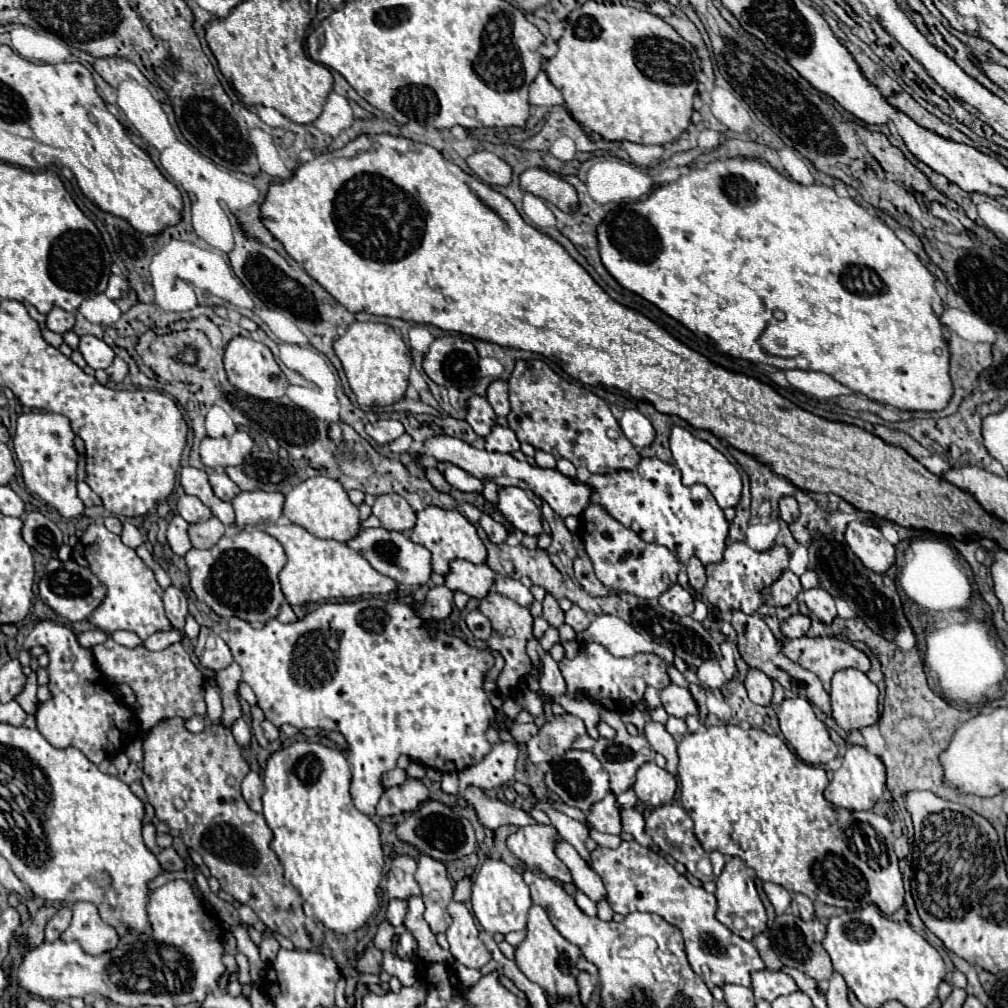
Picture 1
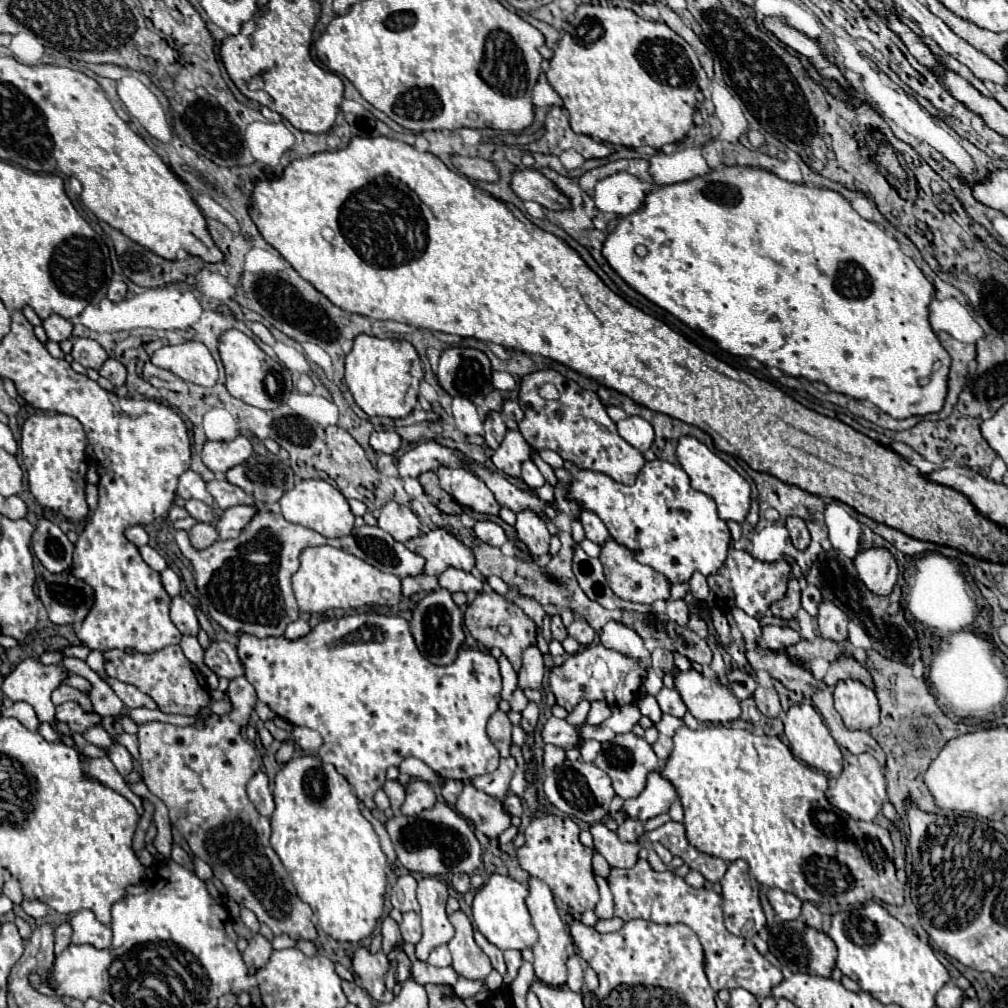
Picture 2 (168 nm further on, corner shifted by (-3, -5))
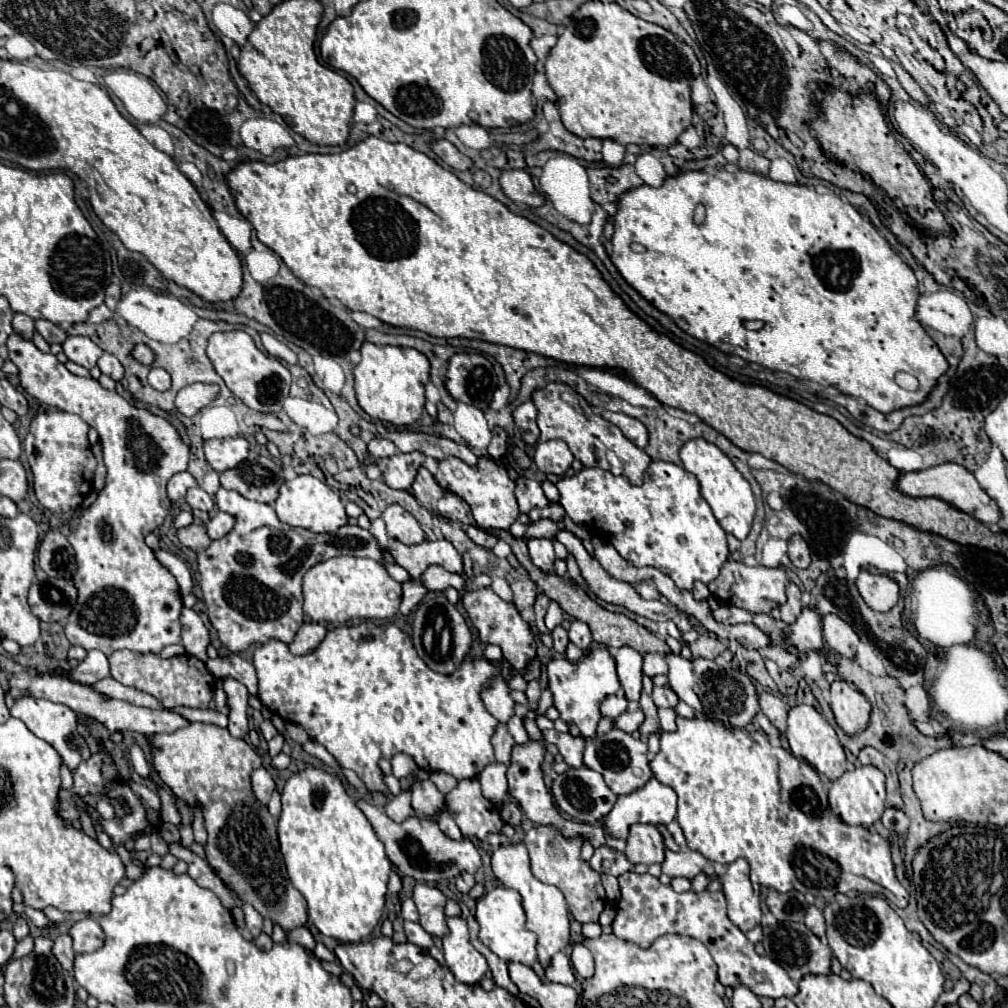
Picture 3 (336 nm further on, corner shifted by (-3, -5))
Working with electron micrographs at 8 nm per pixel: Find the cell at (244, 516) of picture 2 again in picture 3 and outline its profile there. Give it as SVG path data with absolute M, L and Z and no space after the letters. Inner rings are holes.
M218 512L208 524L208 536L212 540L218 540L218 538L224 538L232 528L234 528L234 516L226 514L226 512Z

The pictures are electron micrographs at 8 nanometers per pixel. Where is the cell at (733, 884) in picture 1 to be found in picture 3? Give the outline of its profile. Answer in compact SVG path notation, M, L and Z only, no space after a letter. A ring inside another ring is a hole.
M736 860L728 864L724 876L720 876L722 892L728 902L728 918L746 934L760 924L759 894L754 892L750 878L750 866L746 860Z

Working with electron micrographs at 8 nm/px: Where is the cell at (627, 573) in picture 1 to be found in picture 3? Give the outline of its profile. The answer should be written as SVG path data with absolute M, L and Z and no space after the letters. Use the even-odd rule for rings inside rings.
M642 580L638 584L634 584L634 590L640 594L640 598L644 600L658 600L660 594L658 594L658 588L654 586L652 580Z

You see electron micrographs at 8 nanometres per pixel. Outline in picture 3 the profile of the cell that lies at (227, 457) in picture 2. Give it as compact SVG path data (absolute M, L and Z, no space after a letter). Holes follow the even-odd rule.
M242 436L226 440L204 440L204 454L216 472L236 468L248 456L248 440Z

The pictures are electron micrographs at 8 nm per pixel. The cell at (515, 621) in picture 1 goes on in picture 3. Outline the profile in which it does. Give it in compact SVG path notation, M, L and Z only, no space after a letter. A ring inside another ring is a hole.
M478 588L478 590L470 590L462 596L462 604L464 610L468 612L470 622L474 624L474 628L480 634L480 640L484 644L496 644L502 648L504 658L512 664L514 670L524 670L528 660L536 656L536 638L528 626L528 622L522 620L522 616L518 614L514 604L504 602L500 596L494 594L492 588Z

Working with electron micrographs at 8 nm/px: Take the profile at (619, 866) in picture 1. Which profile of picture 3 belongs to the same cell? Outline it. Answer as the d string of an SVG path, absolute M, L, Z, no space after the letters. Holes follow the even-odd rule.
M626 872L618 876L620 882L620 900L616 902L616 918L612 922L612 932L618 938L638 942L638 946L650 946L654 938L662 934L686 934L698 938L712 954L718 964L718 980L722 986L738 988L746 986L756 996L768 998L792 998L798 992L798 984L790 980L786 970L778 966L772 958L760 956L754 950L754 944L728 920L726 916L726 898L722 892L674 892L672 886L664 886L652 874Z

